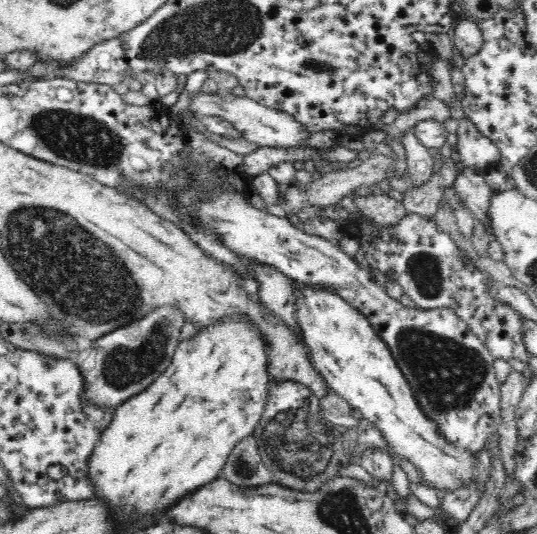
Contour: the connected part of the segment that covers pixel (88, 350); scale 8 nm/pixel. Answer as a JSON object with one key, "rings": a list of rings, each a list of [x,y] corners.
{"rings":[[[180,306],[156,307],[148,315],[84,344],[73,359],[86,380],[86,399],[98,406],[119,406],[129,397],[142,393],[170,365],[184,322],[184,310]]]}

